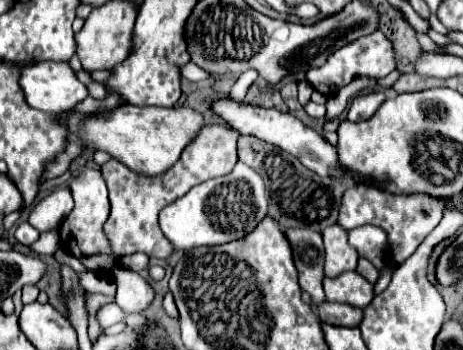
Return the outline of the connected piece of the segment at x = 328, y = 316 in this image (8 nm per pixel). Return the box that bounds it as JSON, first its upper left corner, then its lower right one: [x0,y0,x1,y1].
[318,303,362,327]

